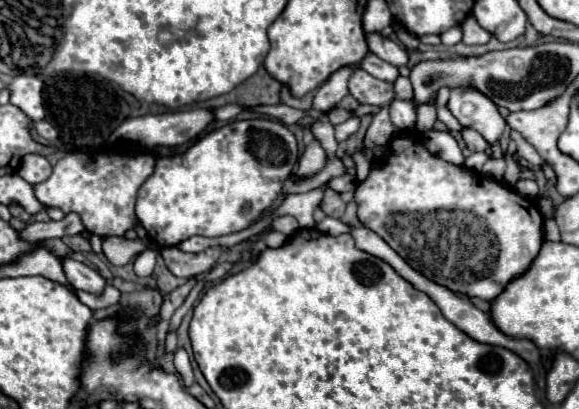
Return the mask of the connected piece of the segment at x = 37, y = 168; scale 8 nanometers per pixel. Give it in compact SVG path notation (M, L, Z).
M29 153L23 157L21 167L17 169L17 175L23 177L27 183L35 185L35 183L45 181L51 175L51 171L53 171L53 167L47 157L41 157L39 153Z

